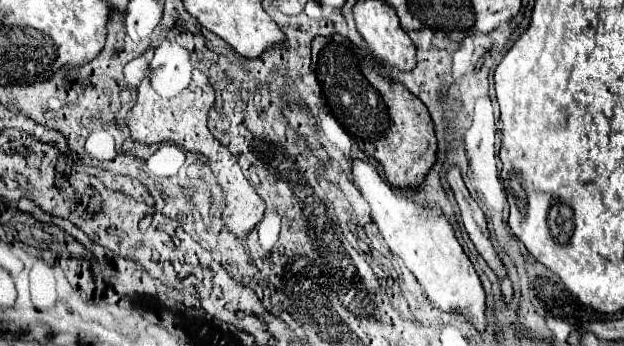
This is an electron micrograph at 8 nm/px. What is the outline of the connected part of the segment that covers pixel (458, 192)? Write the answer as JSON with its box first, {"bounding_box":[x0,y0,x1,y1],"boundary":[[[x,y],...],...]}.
{"bounding_box":[447,168,513,300],"boundary":[[[457,168],[449,170],[447,172],[447,180],[455,192],[455,200],[461,208],[461,220],[463,220],[463,226],[471,238],[471,242],[475,244],[475,248],[479,250],[479,254],[487,260],[487,264],[495,270],[495,274],[501,278],[501,290],[503,290],[503,296],[505,300],[511,300],[513,296],[513,288],[511,288],[511,280],[507,278],[507,272],[505,268],[501,266],[497,254],[493,252],[493,246],[489,242],[489,230],[487,230],[487,222],[485,222],[485,216],[481,212],[481,208],[471,200],[463,180],[461,180],[461,174]]]}

